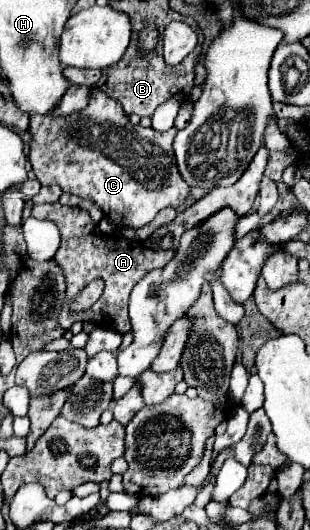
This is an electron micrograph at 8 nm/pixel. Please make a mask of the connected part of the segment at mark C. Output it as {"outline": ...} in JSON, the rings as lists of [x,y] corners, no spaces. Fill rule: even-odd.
{"outline":[[[92,89],[88,107],[84,111],[78,111],[76,115],[68,115],[64,119],[52,119],[52,113],[30,115],[28,131],[32,133],[30,163],[40,184],[58,185],[66,193],[96,203],[106,215],[106,219],[112,221],[114,225],[144,227],[158,215],[160,209],[180,207],[190,193],[188,183],[182,179],[178,171],[172,149],[172,139],[178,133],[178,129],[172,127],[170,131],[160,133],[154,131],[152,127],[144,129],[142,125],[132,125],[124,111],[120,109],[120,103],[116,103],[98,89]]]}

